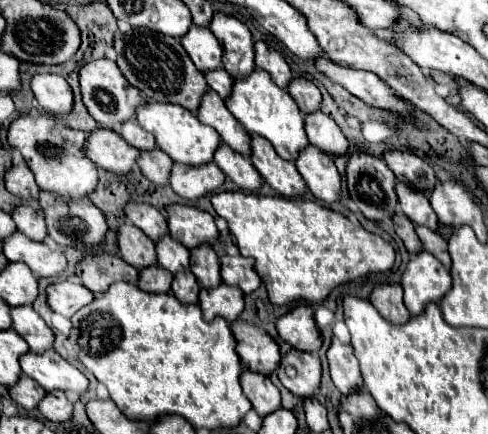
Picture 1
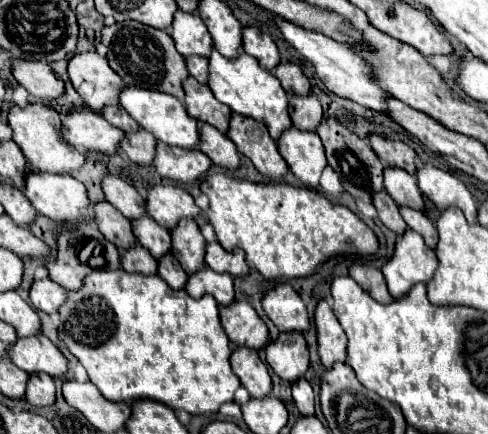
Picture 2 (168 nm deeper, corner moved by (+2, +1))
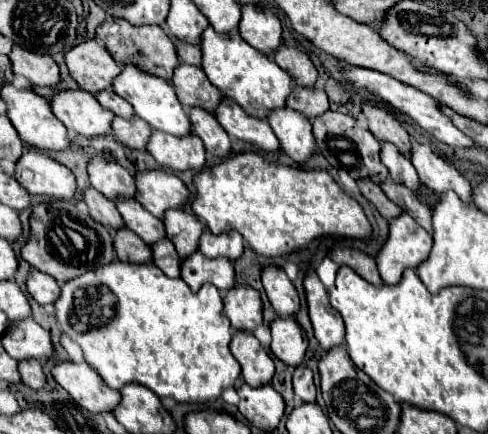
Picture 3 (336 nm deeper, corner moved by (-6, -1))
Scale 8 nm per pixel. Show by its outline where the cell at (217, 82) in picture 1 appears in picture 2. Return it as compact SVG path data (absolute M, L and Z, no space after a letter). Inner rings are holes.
M188 56L186 64L188 64L190 76L194 76L200 84L208 82L208 58L204 58L204 56Z

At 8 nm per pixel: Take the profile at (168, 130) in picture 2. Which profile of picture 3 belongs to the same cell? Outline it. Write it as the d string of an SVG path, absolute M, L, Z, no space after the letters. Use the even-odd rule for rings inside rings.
M128 62L128 64L122 66L122 72L114 78L112 88L114 88L114 92L118 96L126 98L132 104L136 116L146 120L154 130L168 132L168 134L174 134L174 136L184 136L184 134L190 132L188 114L180 106L174 88L166 80L162 80L162 78L158 78L154 74L148 74L148 72L140 70L136 64L132 66L132 62Z

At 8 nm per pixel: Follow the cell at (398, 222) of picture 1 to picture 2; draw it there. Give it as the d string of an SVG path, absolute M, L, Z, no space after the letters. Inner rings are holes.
M380 192L380 196L376 196L374 206L378 210L378 218L382 220L382 224L386 228L390 228L396 236L402 236L406 232L408 226L404 224L402 216L400 216L400 208L398 208L398 204L386 192Z

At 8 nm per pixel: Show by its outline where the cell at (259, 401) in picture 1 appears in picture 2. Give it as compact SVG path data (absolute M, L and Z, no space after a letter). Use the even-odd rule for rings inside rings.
M236 348L230 362L232 362L232 372L240 378L242 386L250 392L252 398L264 398L272 394L272 380L268 368L256 352Z

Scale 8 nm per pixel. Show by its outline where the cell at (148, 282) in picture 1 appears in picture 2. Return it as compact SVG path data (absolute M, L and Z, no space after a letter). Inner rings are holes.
M136 244L134 248L130 248L124 256L122 256L122 268L130 274L144 274L144 276L154 276L158 274L158 262L154 260L154 256L142 248L140 244Z

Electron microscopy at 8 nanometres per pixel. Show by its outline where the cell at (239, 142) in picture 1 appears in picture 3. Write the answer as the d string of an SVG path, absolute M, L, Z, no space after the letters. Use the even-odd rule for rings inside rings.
M180 62L180 66L172 74L172 86L176 90L176 96L184 110L188 112L192 106L200 106L206 112L214 114L216 106L222 100L222 94L216 86L212 86L198 66L190 66Z

